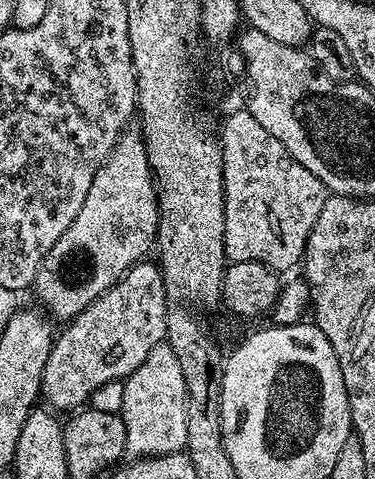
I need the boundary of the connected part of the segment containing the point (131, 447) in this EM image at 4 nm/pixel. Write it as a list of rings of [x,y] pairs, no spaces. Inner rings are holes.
[[[167,341],[154,345],[146,353],[146,361],[134,369],[128,378],[123,380],[125,392],[122,394],[122,405],[119,411],[126,425],[125,452],[132,457],[155,457],[157,455],[175,455],[187,448],[186,441],[186,381],[182,381],[182,369],[178,366],[178,357],[170,349]]]

